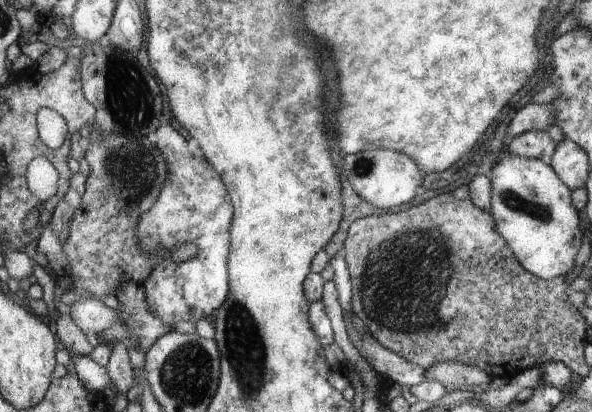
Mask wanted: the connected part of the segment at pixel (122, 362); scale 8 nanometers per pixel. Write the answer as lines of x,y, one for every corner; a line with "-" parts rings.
126,341
112,342
111,355
105,367
120,394
126,394
136,385
132,380
132,361

